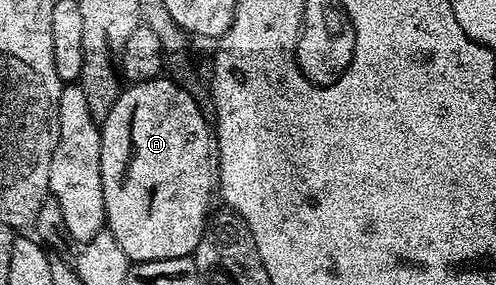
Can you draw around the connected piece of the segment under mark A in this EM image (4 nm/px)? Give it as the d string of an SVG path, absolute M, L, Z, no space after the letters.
M167 76L149 82L137 82L121 89L114 108L110 108L110 116L103 118L100 126L100 167L106 228L112 233L114 240L118 240L122 252L126 252L129 263L187 258L195 255L196 246L202 240L204 227L207 226L210 217L208 205L212 202L212 194L214 198L214 130L206 124L206 120L202 120L202 112L198 112L198 104L194 104L190 92L186 92Z

